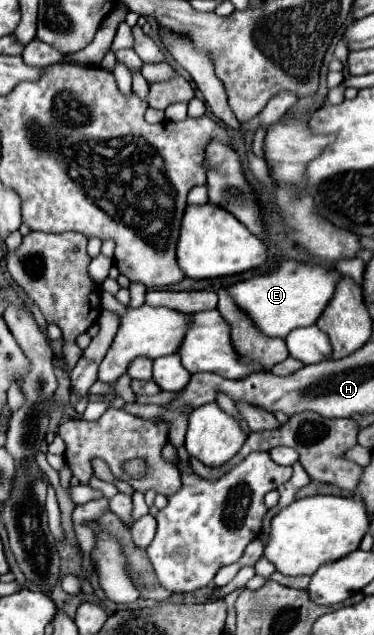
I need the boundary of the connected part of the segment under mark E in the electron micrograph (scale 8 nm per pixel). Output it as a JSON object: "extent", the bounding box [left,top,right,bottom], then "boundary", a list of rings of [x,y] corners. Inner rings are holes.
{"extent":[228,261,340,337],"boundary":[[[282,261],[274,273],[256,275],[228,287],[228,295],[234,305],[250,317],[258,331],[266,337],[286,337],[296,327],[314,325],[326,303],[334,293],[334,285],[340,279],[336,269],[324,269],[320,265],[306,265],[296,261]]]}

